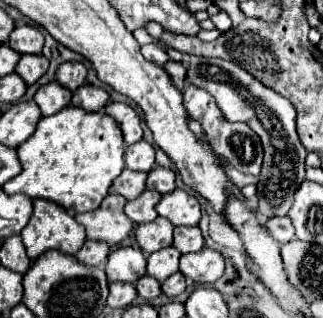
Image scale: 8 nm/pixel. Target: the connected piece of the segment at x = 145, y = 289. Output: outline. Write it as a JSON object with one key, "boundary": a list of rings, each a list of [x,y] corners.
{"boundary":[[[144,275],[136,281],[136,291],[138,291],[138,297],[148,301],[148,299],[154,299],[160,295],[160,283],[154,277]]]}

